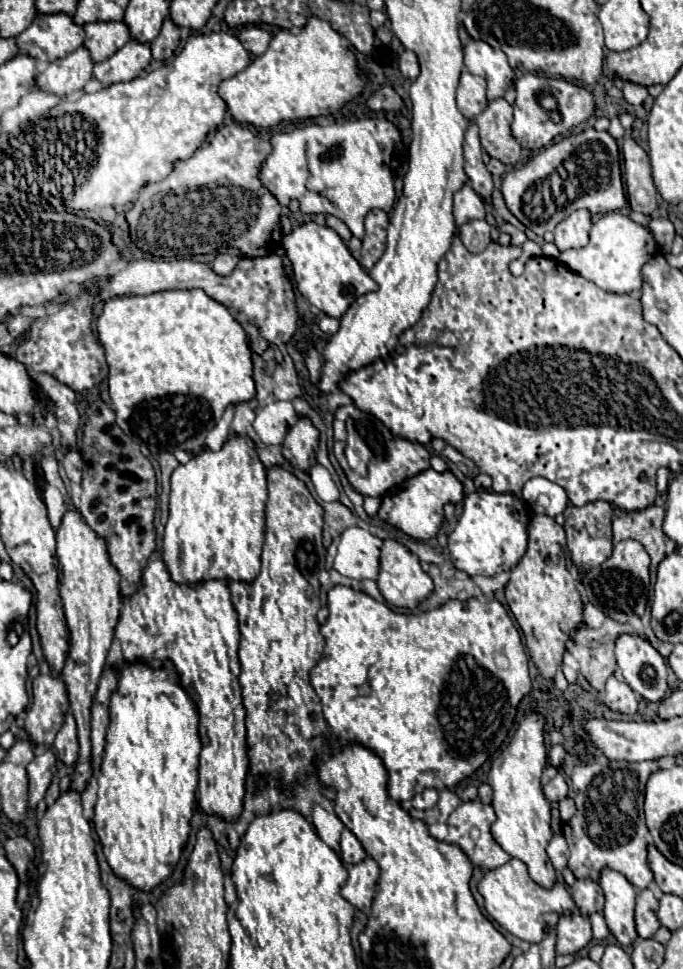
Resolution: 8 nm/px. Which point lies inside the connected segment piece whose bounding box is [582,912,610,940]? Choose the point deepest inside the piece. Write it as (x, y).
(601, 932)

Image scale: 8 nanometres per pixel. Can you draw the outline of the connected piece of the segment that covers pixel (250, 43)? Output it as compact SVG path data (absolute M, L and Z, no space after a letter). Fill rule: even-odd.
M246 26L240 30L238 34L238 40L242 42L242 46L254 54L254 56L260 56L266 52L268 48L268 42L270 42L270 34L258 26Z

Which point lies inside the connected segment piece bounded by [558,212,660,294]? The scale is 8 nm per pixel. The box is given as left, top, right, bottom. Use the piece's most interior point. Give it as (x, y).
(618, 248)

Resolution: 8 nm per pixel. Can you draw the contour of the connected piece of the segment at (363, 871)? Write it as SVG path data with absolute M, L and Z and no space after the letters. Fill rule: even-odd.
M368 856L360 864L354 864L348 870L348 878L344 886L340 888L340 894L358 910L364 914L370 912L372 898L376 892L376 880L378 880L378 864Z

